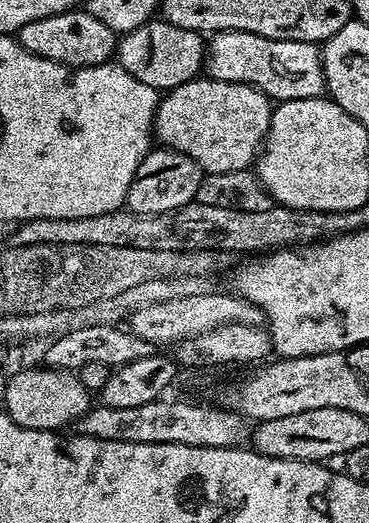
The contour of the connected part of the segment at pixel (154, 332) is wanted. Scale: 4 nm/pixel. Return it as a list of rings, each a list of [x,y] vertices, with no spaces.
[[[213,292],[210,295],[189,296],[182,300],[165,301],[162,304],[148,304],[148,308],[143,308],[129,317],[129,329],[155,347],[166,348],[169,342],[177,344],[186,338],[212,332],[212,328],[220,328],[224,324],[263,325],[264,315],[259,306],[246,298],[239,298],[237,293],[229,293]]]

